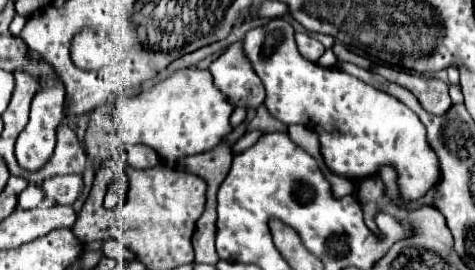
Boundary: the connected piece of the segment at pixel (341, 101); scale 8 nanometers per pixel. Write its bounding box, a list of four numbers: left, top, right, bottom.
[242,19,440,201]

